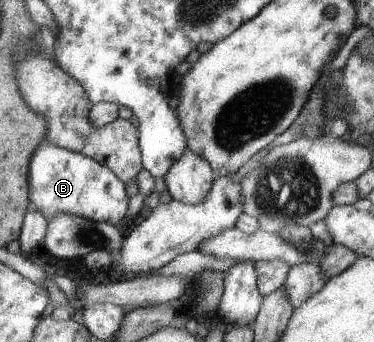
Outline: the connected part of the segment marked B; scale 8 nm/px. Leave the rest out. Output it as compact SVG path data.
M46 141L41 142L33 151L31 160L33 164L29 164L29 200L48 222L54 216L70 214L115 225L126 217L130 199L127 185L104 164L99 164L80 152L61 148L60 145L52 145Z

